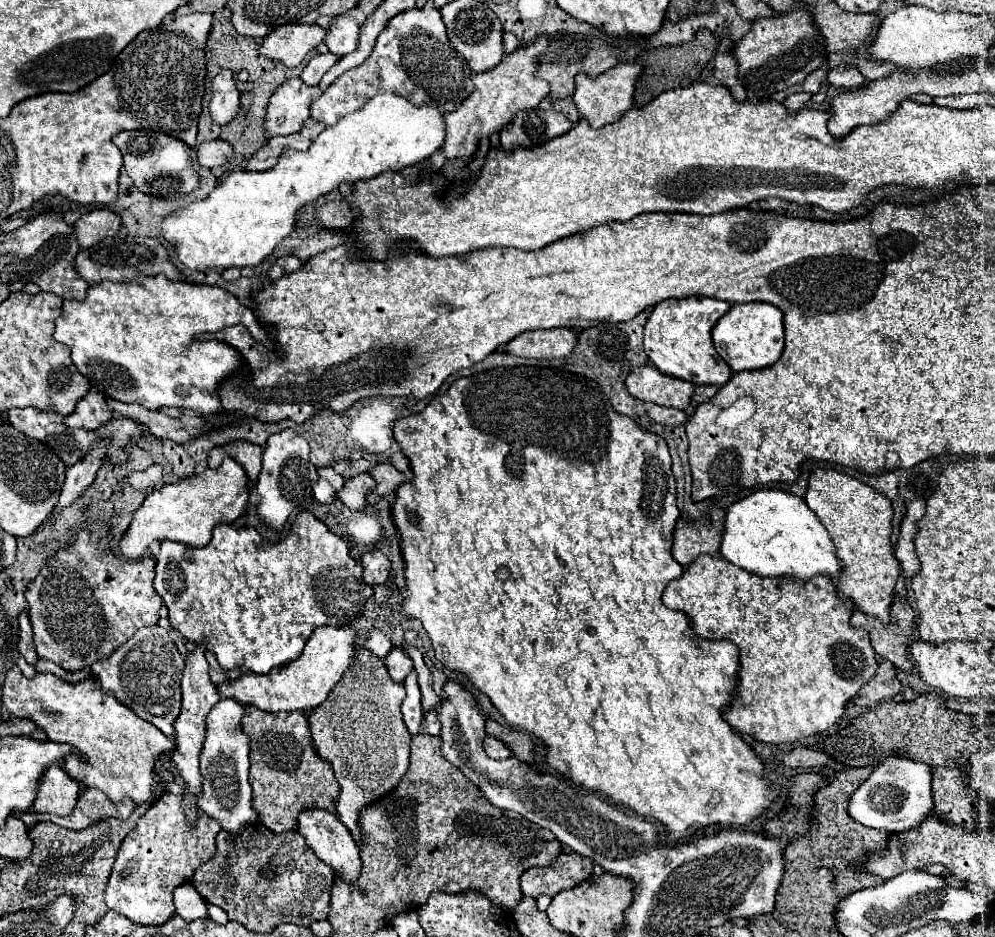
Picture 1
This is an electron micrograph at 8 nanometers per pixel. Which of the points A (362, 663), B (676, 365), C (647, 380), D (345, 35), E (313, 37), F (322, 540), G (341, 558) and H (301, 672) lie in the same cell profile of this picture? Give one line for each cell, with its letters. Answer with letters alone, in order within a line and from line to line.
A
B
C
D
E
F G
H

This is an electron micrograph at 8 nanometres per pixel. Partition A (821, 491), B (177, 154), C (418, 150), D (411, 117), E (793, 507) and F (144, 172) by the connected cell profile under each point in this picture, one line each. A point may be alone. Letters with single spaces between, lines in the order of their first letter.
A
B F
C D
E

